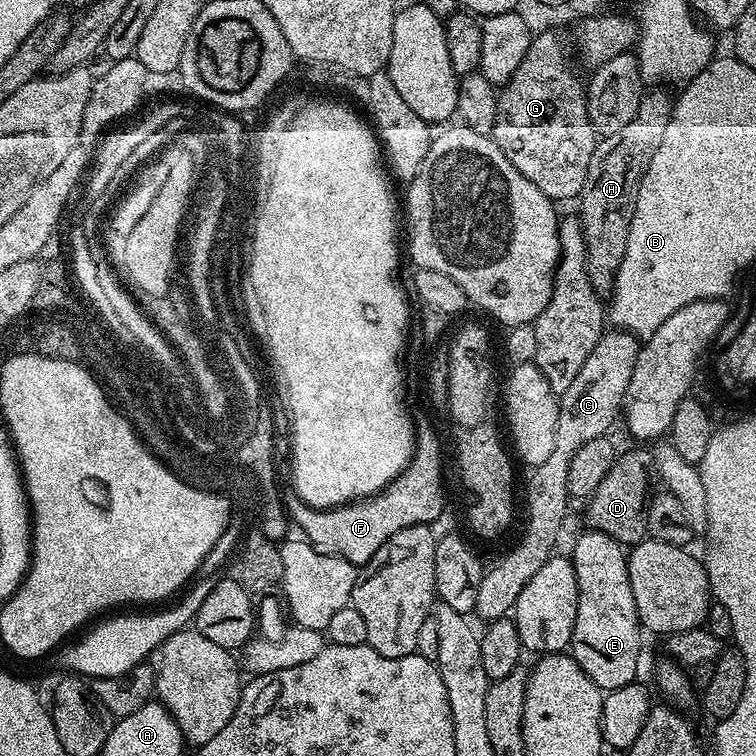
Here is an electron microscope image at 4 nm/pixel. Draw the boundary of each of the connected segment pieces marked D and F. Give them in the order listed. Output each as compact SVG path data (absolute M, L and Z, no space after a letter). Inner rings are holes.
M628 450L624 454L619 453L614 460L602 482L598 484L598 490L590 498L592 506L588 510L589 524L595 531L606 533L625 546L635 546L647 537L647 504L650 491L650 474L652 478L653 455L647 450Z
M427 423L414 428L414 447L412 456L396 477L385 488L375 492L373 496L362 496L358 500L351 500L348 504L338 504L334 508L315 508L306 503L295 490L283 497L284 507L290 517L291 523L300 527L299 535L314 546L322 554L330 554L338 558L346 558L346 562L357 566L363 566L382 550L382 546L398 530L406 530L410 526L419 524L435 525L435 520L444 512L444 452L440 449L441 437L434 438L429 432Z

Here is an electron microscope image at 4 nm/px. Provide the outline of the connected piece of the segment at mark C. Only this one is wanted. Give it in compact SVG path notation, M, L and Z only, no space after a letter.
M605 331L598 345L594 346L589 357L582 364L581 370L578 370L577 377L560 394L557 430L554 434L554 450L551 451L550 458L547 458L546 462L528 472L530 473L528 476L528 525L524 528L524 537L509 550L505 560L498 561L493 568L489 567L485 571L482 586L478 586L475 615L481 616L484 622L505 619L515 609L518 594L522 594L522 586L526 586L526 582L530 582L530 578L534 578L534 574L538 574L538 569L557 551L556 539L559 538L560 531L564 528L564 519L568 516L568 503L570 503L568 495L570 462L574 458L574 454L578 454L578 450L582 450L582 446L586 446L586 442L599 436L607 437L611 433L612 423L615 420L617 423L624 407L626 390L630 386L630 374L634 374L634 362L638 358L641 347L641 341L630 332Z

